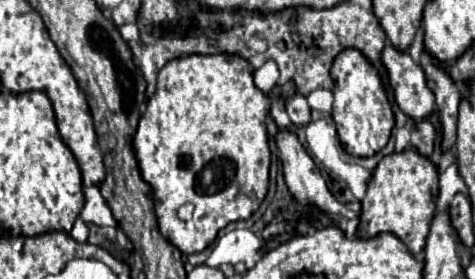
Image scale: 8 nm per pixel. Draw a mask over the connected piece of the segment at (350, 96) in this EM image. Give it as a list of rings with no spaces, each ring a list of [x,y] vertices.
[[[348,48],[334,58],[330,74],[334,80],[332,120],[336,124],[338,140],[344,148],[344,152],[348,152],[352,156],[360,156],[360,158],[374,156],[378,150],[382,150],[386,146],[390,132],[394,128],[392,106],[388,102],[388,96],[384,92],[378,72],[372,68],[372,64],[364,58],[362,52]]]

